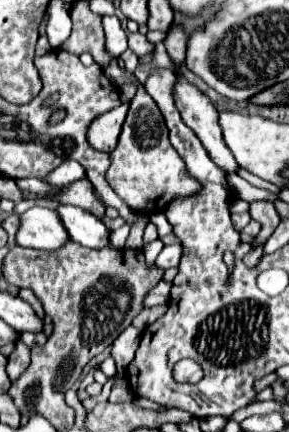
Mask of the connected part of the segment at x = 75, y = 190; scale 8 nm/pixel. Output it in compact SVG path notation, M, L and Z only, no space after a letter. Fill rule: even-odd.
M77 180L69 186L61 188L61 192L53 198L45 198L46 200L56 200L62 204L71 204L79 206L83 210L89 210L91 214L95 214L97 218L105 216L105 206L93 196L91 192L91 184L87 180Z

